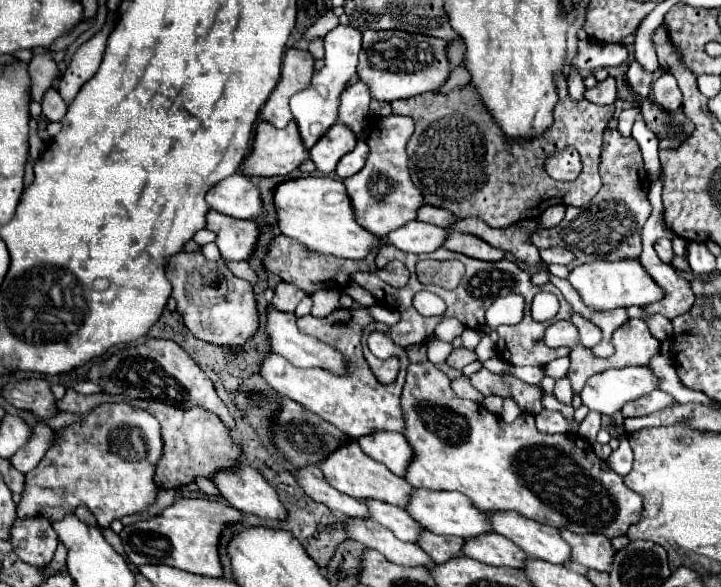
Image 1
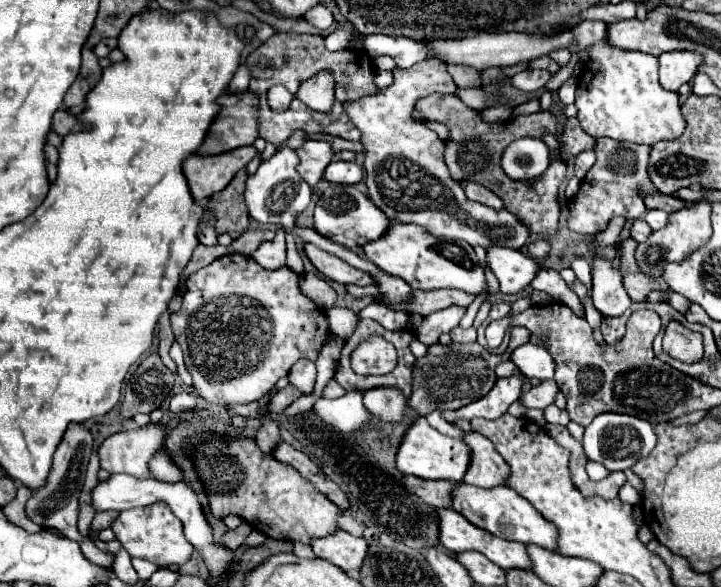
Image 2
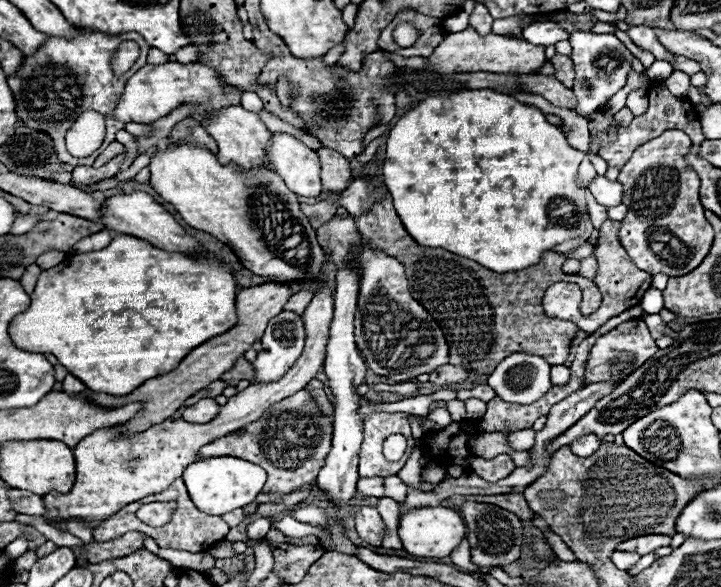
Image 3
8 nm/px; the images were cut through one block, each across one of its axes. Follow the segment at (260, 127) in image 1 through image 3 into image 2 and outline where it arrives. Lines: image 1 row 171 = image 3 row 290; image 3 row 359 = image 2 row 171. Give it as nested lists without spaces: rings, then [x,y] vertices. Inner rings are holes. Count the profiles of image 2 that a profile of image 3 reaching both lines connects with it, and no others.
[[[242,146],[214,156],[200,156],[200,154],[188,156],[182,168],[184,176],[188,178],[192,196],[200,202],[224,190],[236,176],[236,172],[246,168],[248,162],[256,158],[256,154],[258,152],[254,146]]]

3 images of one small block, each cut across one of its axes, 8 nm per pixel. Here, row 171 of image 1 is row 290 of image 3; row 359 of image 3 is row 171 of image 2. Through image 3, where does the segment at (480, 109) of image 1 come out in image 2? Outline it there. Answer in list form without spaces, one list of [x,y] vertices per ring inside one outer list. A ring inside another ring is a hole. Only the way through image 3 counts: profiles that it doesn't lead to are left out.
[[[438,92],[420,98],[416,102],[416,110],[422,114],[422,118],[442,122],[450,130],[450,138],[444,142],[444,158],[446,158],[450,176],[456,182],[468,180],[468,182],[488,186],[504,202],[504,208],[510,210],[514,216],[518,216],[518,220],[522,220],[522,224],[532,234],[554,234],[556,232],[558,216],[560,216],[558,192],[566,178],[568,158],[574,158],[582,150],[593,149],[594,142],[596,142],[590,134],[586,134],[582,130],[582,126],[576,118],[570,118],[570,120],[564,120],[564,124],[558,124],[558,118],[550,110],[546,110],[546,112],[536,112],[536,114],[528,114],[528,116],[516,116],[508,122],[492,122],[490,124],[490,122],[484,122],[482,116],[474,108],[468,108],[456,94],[438,94]],[[546,132],[550,132],[552,136],[558,138],[558,152],[550,150],[550,166],[546,170],[546,184],[540,178],[536,178],[532,182],[510,180],[500,166],[500,158],[502,158],[504,150],[508,148],[508,144],[512,144],[514,140],[518,140],[522,136],[542,140],[542,136]]]

